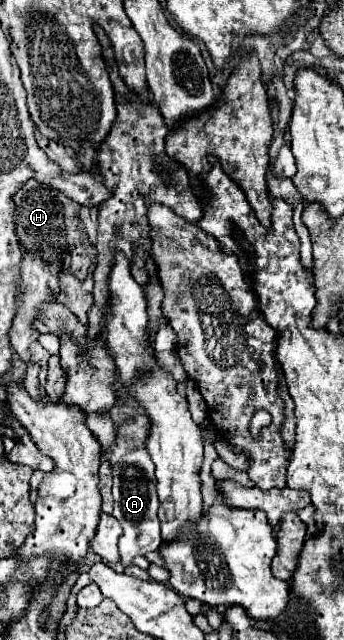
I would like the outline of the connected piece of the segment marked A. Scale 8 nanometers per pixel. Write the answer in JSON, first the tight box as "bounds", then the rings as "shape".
{"bounds":[112,447,162,567],"shape":[[[144,447],[130,449],[116,465],[112,465],[112,493],[114,493],[114,517],[120,521],[124,533],[120,537],[120,563],[124,567],[132,565],[136,555],[146,555],[158,551],[162,545],[160,539],[160,521],[158,521],[158,495],[156,495],[156,475],[154,463]]]}

